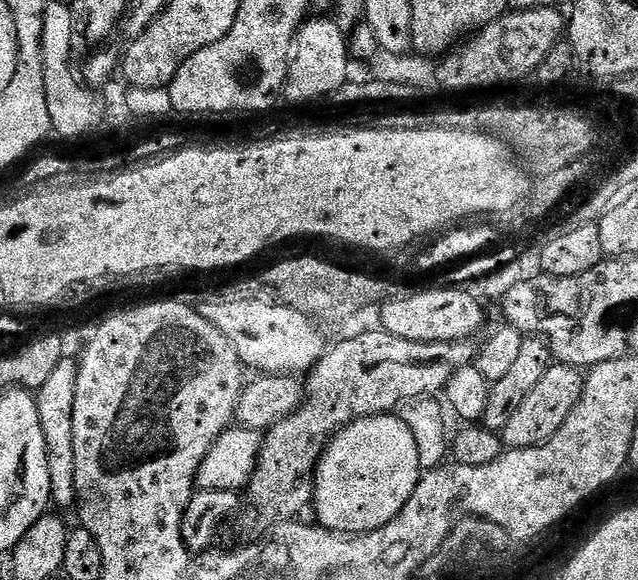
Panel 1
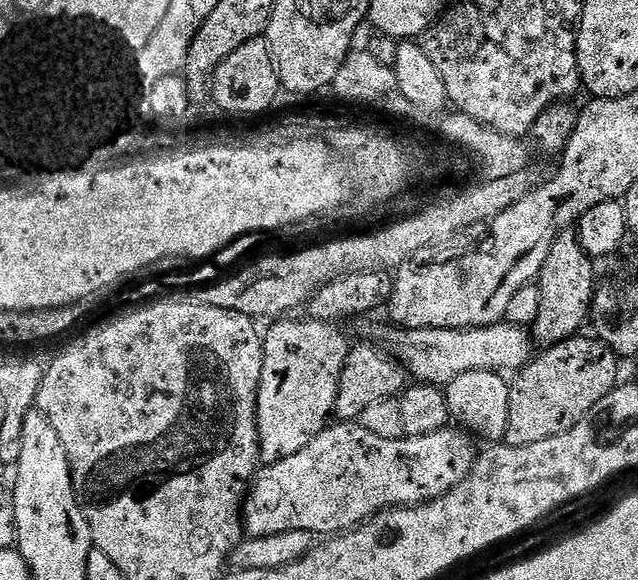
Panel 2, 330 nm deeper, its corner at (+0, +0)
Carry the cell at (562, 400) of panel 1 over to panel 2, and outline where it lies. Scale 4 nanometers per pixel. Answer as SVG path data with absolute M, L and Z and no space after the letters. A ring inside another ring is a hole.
M577 334L572 337L571 340L563 340L561 344L556 344L552 348L545 348L543 351L539 353L541 356L537 358L537 360L532 360L529 362L528 365L525 366L524 369L521 370L520 373L517 374L516 377L511 377L510 383L508 385L508 389L510 390L510 418L506 418L506 434L503 438L503 443L509 444L510 446L514 446L517 448L518 446L530 446L534 442L546 442L546 438L558 438L558 434L566 434L566 430L570 430L575 424L578 422L582 422L582 418L586 413L591 410L594 406L598 406L598 402L602 402L602 398L606 398L606 394L610 394L613 390L613 388L617 387L618 379L616 380L616 375L619 374L620 368L616 363L618 363L618 357L616 353L609 350L609 348L605 344L601 344L599 340L593 338L591 335L588 334Z

